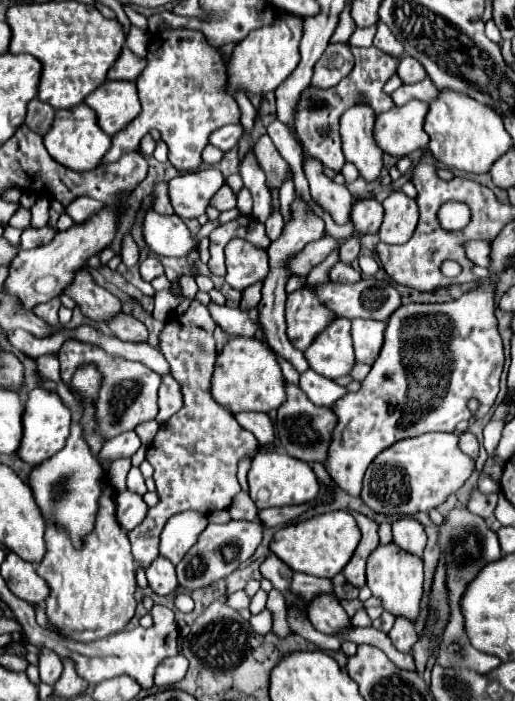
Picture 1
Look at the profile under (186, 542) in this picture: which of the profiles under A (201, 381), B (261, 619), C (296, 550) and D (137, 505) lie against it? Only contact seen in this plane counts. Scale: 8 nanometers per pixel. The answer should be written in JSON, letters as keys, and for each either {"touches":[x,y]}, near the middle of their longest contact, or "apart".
{"A":{"touches":[176,514]},"B":"apart","C":"apart","D":"apart"}

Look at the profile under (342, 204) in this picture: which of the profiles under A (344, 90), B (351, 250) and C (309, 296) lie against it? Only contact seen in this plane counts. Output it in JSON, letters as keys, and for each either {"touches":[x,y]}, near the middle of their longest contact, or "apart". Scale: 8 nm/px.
{"A":{"touches":[317,159]},"B":"apart","C":"apart"}

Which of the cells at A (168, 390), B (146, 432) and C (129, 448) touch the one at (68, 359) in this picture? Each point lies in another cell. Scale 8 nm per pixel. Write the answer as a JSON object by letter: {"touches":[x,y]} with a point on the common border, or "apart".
{"A":{"touches":[158,397]},"B":{"touches":[143,422]},"C":{"touches":[120,433]}}

